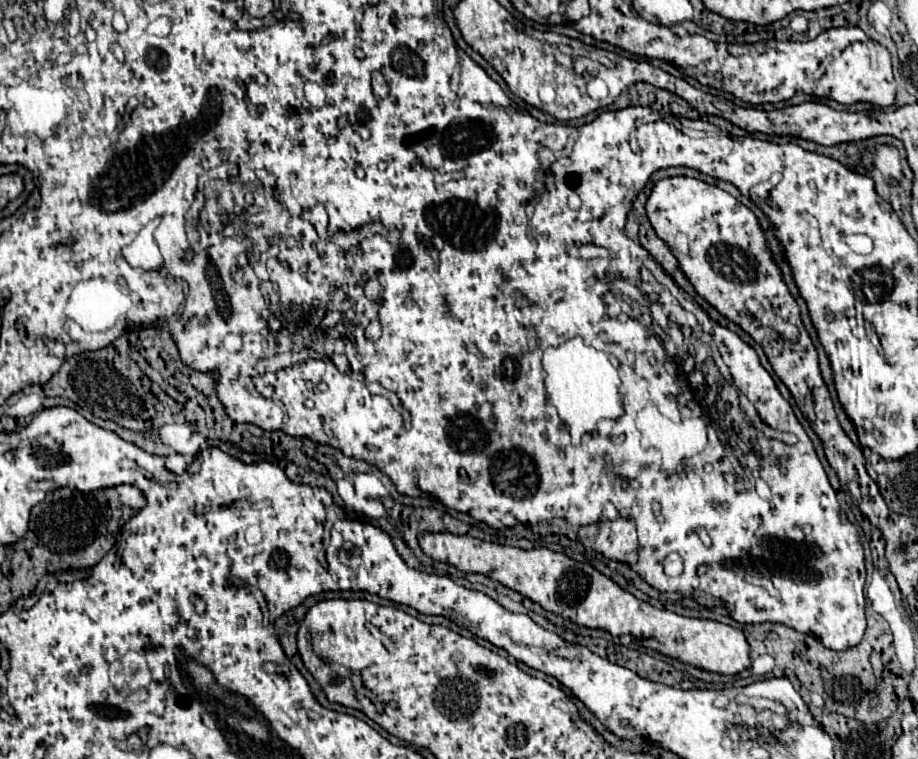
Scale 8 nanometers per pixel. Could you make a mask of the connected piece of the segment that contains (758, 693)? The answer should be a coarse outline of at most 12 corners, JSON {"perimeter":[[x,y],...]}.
{"perimeter":[[786,677],[758,681],[742,691],[808,713],[806,703]]}

